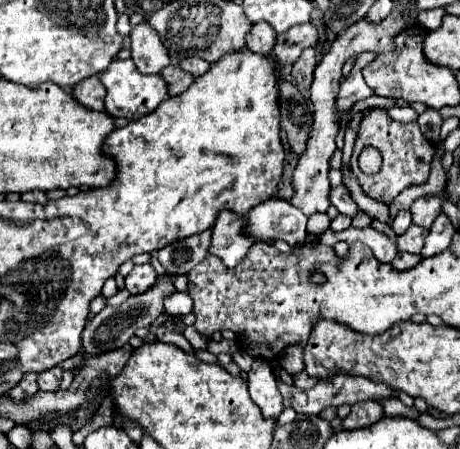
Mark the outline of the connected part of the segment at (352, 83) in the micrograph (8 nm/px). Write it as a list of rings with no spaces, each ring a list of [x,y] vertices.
[[[361,53],[355,61],[355,67],[351,69],[351,75],[345,79],[345,83],[341,83],[341,89],[339,89],[339,95],[337,95],[337,119],[339,121],[343,119],[343,115],[347,111],[351,111],[351,107],[357,101],[373,95],[371,87],[365,83],[365,79],[361,75],[361,67],[365,67],[373,59],[375,59],[373,53]]]

